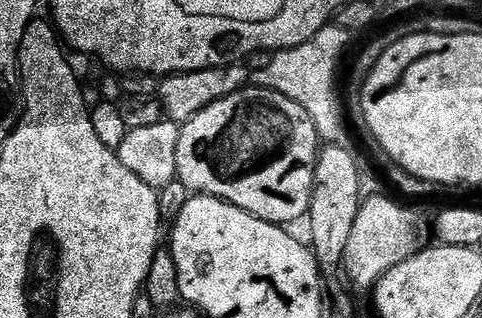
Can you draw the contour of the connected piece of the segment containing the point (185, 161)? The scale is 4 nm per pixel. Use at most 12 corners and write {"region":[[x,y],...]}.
{"region":[[245,87],[180,125],[176,175],[288,227],[309,216],[310,115]]}

